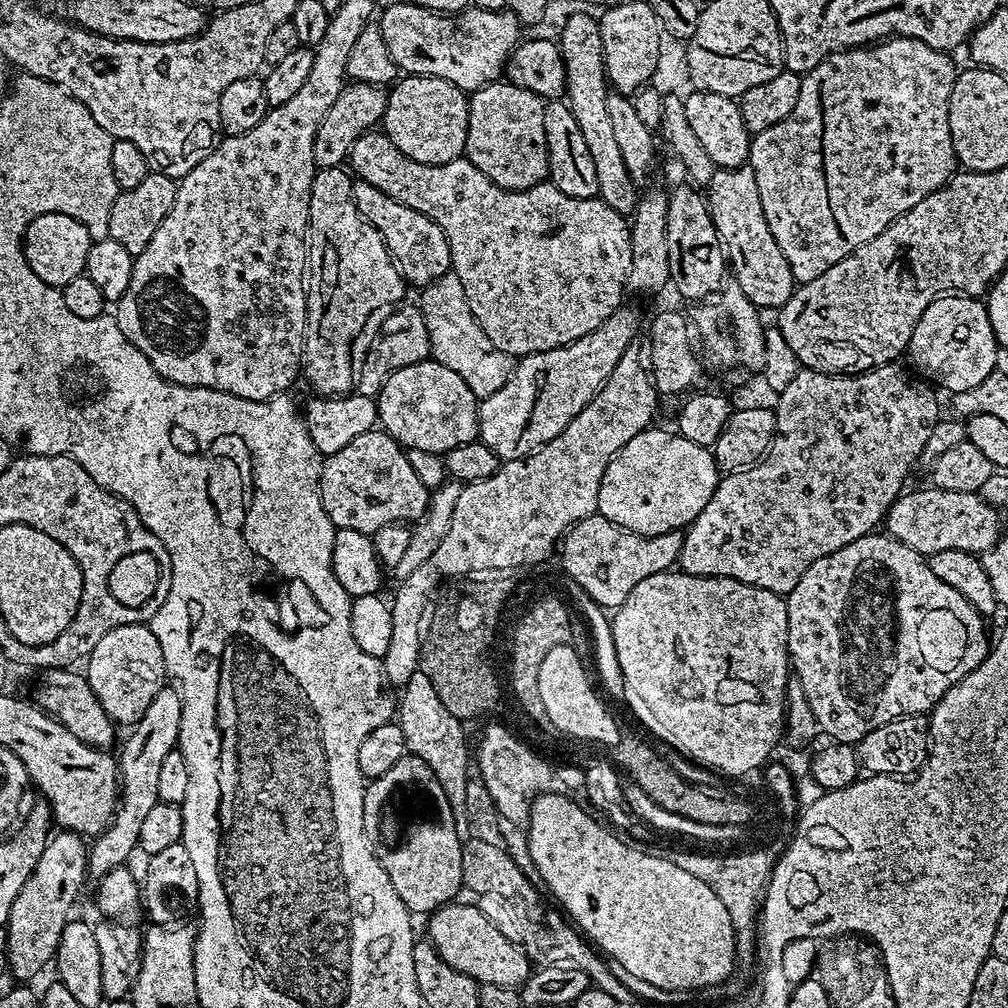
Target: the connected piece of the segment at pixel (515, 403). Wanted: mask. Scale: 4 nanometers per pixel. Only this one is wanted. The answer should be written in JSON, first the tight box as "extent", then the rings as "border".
{"extent":[478,352,542,461],"border":[[[542,352],[521,357],[512,368],[511,376],[503,384],[502,389],[483,397],[478,404],[478,440],[494,450],[500,461],[514,460],[520,456],[522,430],[526,430],[526,422],[530,422],[530,414],[534,410],[534,402],[538,402],[538,386],[540,382],[540,362]]]}

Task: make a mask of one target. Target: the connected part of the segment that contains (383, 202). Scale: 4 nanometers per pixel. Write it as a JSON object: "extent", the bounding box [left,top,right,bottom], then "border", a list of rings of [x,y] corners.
{"extent":[352,178,452,290],"border":[[[359,178],[352,181],[352,197],[354,206],[358,206],[360,213],[382,234],[388,253],[392,255],[401,276],[409,285],[417,284],[417,289],[422,290],[430,282],[452,271],[446,234],[442,234],[442,230],[433,220],[426,218],[426,214],[410,210],[410,206],[402,202],[394,202],[390,194],[382,194],[382,190],[377,190],[375,186],[370,186],[370,182]]]}

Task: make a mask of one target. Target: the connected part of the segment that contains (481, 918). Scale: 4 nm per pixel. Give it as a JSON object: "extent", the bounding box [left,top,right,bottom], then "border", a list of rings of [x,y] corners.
{"extent":[427,902,530,989],"border":[[[453,902],[437,908],[427,917],[427,939],[438,950],[447,964],[462,974],[474,978],[476,983],[493,984],[519,989],[530,975],[530,961],[517,941],[506,938],[486,914],[475,904]]]}

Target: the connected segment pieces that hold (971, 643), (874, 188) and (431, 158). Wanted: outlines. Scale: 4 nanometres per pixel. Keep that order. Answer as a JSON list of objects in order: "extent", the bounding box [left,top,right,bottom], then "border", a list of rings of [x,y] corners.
[{"extent":[786,534,990,745],"border":[[[869,534],[842,546],[842,550],[834,550],[834,554],[826,554],[826,558],[818,558],[802,578],[798,578],[798,586],[786,594],[788,606],[788,659],[794,678],[802,686],[802,694],[806,694],[806,702],[810,702],[810,710],[814,712],[817,729],[821,733],[828,735],[827,739],[841,744],[855,745],[870,730],[878,730],[878,726],[886,726],[886,722],[903,720],[905,718],[916,718],[921,714],[931,713],[932,707],[941,700],[966,674],[970,674],[988,656],[990,647],[990,636],[984,629],[986,624],[985,617],[981,616],[980,611],[958,590],[951,586],[946,586],[935,576],[934,570],[930,570],[928,561],[922,554],[910,550],[902,542],[898,542],[894,537],[881,534]]]},{"extent":[747,36,958,285],"border":[[[893,36],[863,48],[844,48],[840,52],[832,52],[822,62],[818,62],[814,70],[803,73],[794,110],[790,110],[782,122],[770,126],[770,130],[762,130],[751,137],[747,167],[754,170],[754,178],[758,182],[758,198],[762,198],[766,226],[770,226],[774,242],[778,242],[778,248],[782,254],[786,254],[797,285],[814,282],[818,274],[826,274],[830,266],[842,262],[842,258],[858,250],[858,246],[870,242],[870,238],[878,238],[878,234],[882,234],[890,222],[918,206],[922,198],[938,191],[952,179],[958,168],[956,151],[950,138],[950,94],[958,75],[958,67],[952,58],[949,53],[931,48],[926,42],[905,36]]]},{"extent":[382,75,469,164],"border":[[[405,75],[391,85],[387,95],[382,130],[406,158],[423,164],[445,164],[464,156],[469,97],[462,89],[442,78]]]}]

